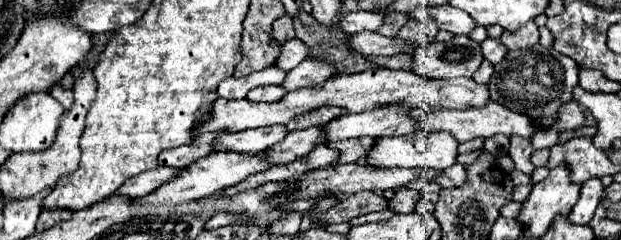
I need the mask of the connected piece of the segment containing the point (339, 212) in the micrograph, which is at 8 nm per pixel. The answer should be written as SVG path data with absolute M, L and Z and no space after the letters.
M360 192L356 196L344 198L336 208L324 214L324 224L336 224L336 222L350 222L352 218L360 214L368 214L374 210L388 208L388 200L376 192Z

